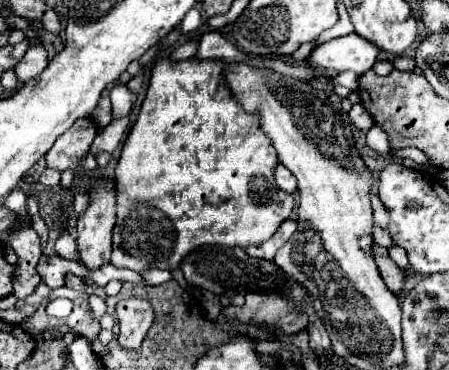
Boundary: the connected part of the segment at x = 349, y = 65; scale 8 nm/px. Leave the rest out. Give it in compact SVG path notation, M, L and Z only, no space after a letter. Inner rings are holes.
M351 33L313 47L305 63L315 69L327 69L335 73L355 71L357 75L363 75L373 67L377 55L379 51L373 47L373 43L365 43L365 39Z

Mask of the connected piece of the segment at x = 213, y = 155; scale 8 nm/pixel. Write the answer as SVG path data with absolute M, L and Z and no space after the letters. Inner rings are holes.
M159 59L153 69L151 69L151 79L149 79L149 87L147 87L147 95L143 99L141 111L137 115L137 121L133 125L133 129L129 131L123 149L121 149L121 157L117 159L117 167L115 167L115 189L117 189L117 223L113 229L113 255L111 255L111 263L115 267L123 267L123 269L131 269L135 273L145 273L149 269L177 269L181 265L181 261L195 251L201 245L224 245L228 247L241 247L247 249L251 245L259 245L269 241L275 231L279 229L279 225L291 217L293 211L293 195L281 191L275 185L273 179L273 167L277 165L277 153L273 151L273 145L269 143L267 135L259 129L257 117L249 115L243 111L243 107L233 101L227 95L227 87L223 81L223 63L219 61L197 61L197 59L185 59L185 61L177 61L171 63L169 59ZM137 205L145 205L145 213L141 209L141 213L135 213L135 217L131 219L131 209L137 209Z

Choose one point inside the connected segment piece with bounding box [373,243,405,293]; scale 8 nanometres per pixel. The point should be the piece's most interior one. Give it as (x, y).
(393, 277)

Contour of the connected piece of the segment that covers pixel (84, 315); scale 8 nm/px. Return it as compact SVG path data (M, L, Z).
M61 287L61 289L51 291L48 301L59 297L66 297L73 301L71 314L64 318L65 324L73 329L76 334L85 335L87 341L93 345L93 341L97 339L97 335L101 331L101 325L99 325L99 319L95 319L91 307L89 307L89 295Z

